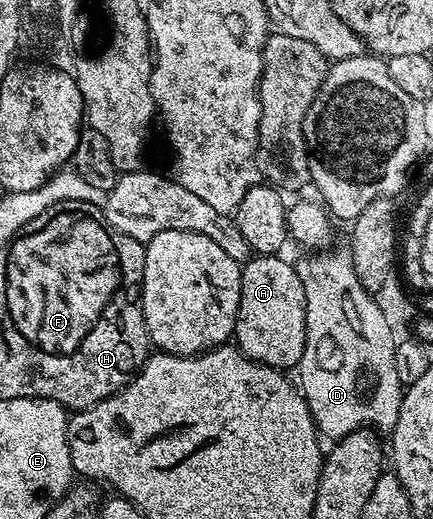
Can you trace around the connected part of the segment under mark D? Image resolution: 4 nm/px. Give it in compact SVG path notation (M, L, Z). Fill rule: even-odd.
M350 248L331 249L328 253L319 252L323 251L303 255L307 257L297 261L299 278L305 287L307 300L307 338L305 351L297 366L297 381L301 386L303 398L311 408L315 428L324 438L340 439L351 432L368 427L375 431L390 431L397 423L405 392L404 385L397 379L397 367L393 367L397 337L391 333L376 298L357 279Z

